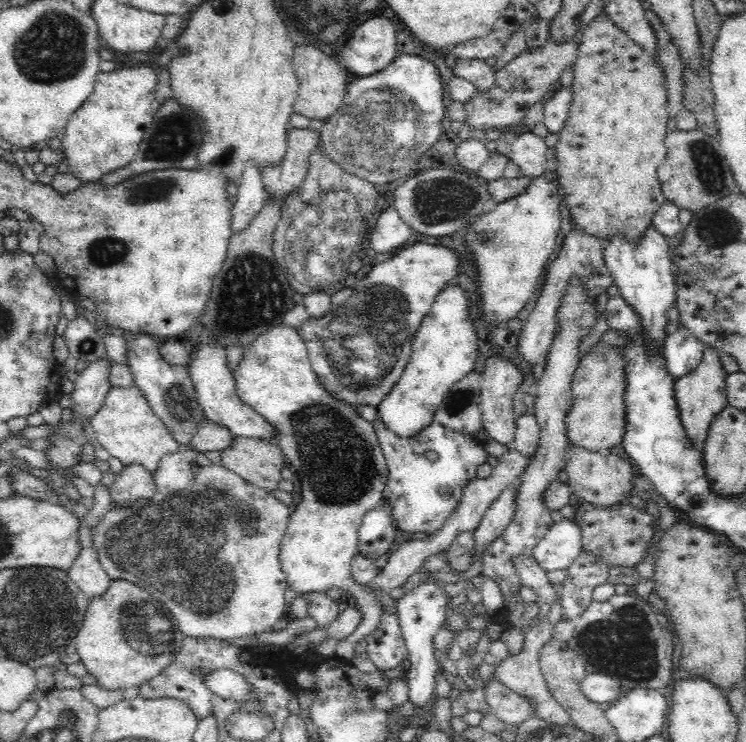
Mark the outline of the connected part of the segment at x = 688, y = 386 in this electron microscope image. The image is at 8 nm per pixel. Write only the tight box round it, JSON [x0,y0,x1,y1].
[673,345,727,455]

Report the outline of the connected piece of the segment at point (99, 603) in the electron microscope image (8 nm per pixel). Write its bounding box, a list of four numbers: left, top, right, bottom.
[73,579,185,692]

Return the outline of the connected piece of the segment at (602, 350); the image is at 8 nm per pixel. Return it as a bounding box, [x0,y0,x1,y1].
[565,346,626,453]

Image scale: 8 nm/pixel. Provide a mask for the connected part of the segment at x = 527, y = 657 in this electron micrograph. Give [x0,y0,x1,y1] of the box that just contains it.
[484,619,572,726]

